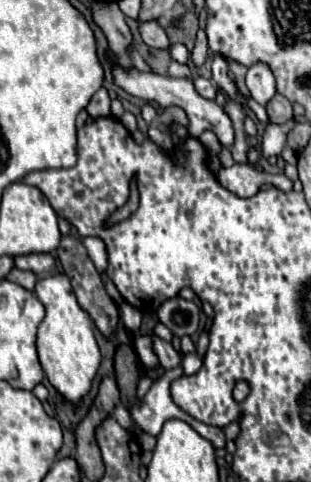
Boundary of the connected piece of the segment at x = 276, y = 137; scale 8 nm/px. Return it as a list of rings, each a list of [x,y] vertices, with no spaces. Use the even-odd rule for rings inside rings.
[[[293,118],[285,124],[267,124],[267,128],[263,132],[263,142],[261,142],[263,158],[281,154],[281,150],[285,148],[285,142],[287,142],[287,134],[293,130],[293,126],[295,126]]]

